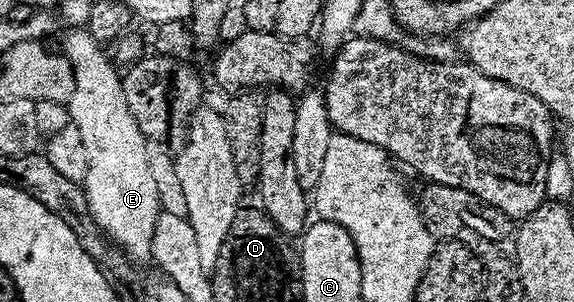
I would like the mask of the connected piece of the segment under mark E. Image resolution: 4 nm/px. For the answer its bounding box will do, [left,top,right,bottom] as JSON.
[62,27,162,262]

